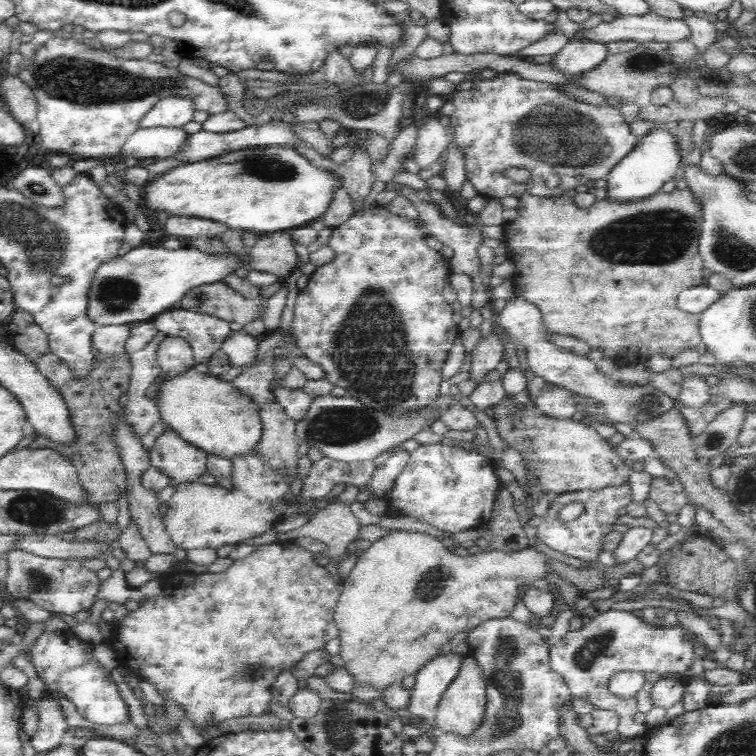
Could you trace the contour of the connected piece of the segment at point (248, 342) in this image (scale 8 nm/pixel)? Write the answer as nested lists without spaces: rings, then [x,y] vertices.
[[[243,329],[231,331],[222,343],[221,350],[234,368],[253,363],[258,352],[259,340]]]

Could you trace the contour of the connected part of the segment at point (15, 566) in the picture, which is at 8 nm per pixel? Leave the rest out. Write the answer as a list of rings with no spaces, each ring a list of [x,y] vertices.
[[[22,550],[7,554],[8,572],[3,594],[11,599],[30,600],[46,612],[74,615],[90,608],[101,582],[96,572],[85,568],[79,560],[41,558]]]

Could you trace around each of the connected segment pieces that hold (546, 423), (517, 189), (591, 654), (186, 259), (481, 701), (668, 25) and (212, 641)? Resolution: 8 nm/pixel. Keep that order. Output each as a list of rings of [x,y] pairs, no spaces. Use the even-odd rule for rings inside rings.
[[[528,389],[508,396],[492,409],[500,438],[529,462],[531,472],[539,478],[542,492],[555,497],[582,490],[600,491],[620,487],[629,481],[631,471],[620,459],[616,448],[581,421],[542,415],[535,407],[534,398],[529,396]]]
[[[498,73],[492,80],[486,80],[486,78],[482,78],[480,75],[479,78],[474,80],[474,85],[471,90],[455,91],[454,94],[452,94],[452,98],[454,111],[449,116],[450,126],[453,130],[452,141],[456,141],[458,147],[464,151],[466,178],[476,187],[478,194],[486,196],[487,198],[504,198],[505,196],[520,198],[520,196],[524,196],[526,193],[533,194],[540,198],[559,197],[565,195],[568,190],[580,186],[580,184],[589,186],[599,178],[606,179],[612,168],[632,150],[632,147],[638,140],[638,137],[636,138],[630,131],[629,124],[624,121],[617,107],[610,105],[593,105],[592,102],[578,101],[575,97],[570,97],[557,85],[526,80],[515,73]],[[510,168],[526,168],[526,170],[530,172],[530,179],[526,183],[516,183],[516,181],[504,175],[504,170],[510,170]]]
[[[612,608],[591,618],[578,630],[568,631],[549,650],[552,670],[556,671],[568,685],[572,698],[584,699],[594,705],[595,710],[612,710],[618,713],[617,732],[622,739],[642,735],[645,724],[637,724],[633,715],[638,712],[637,699],[622,700],[608,690],[608,680],[618,672],[656,672],[662,677],[688,674],[697,659],[695,644],[690,643],[685,628],[674,625],[669,628],[651,624],[634,615],[632,611]]]
[[[185,244],[176,250],[134,247],[128,254],[112,258],[96,270],[88,292],[88,317],[96,326],[153,322],[159,314],[175,308],[188,291],[222,281],[236,270],[248,266],[249,256],[244,258],[240,259],[231,251],[206,254]]]
[[[467,654],[462,660],[462,668],[454,682],[448,686],[444,692],[440,703],[432,716],[432,721],[436,730],[459,734],[460,736],[470,736],[474,730],[480,728],[484,720],[487,702],[487,679],[478,666],[477,660]]]
[[[658,14],[645,16],[624,15],[610,23],[580,30],[582,40],[599,42],[609,46],[612,42],[680,42],[690,38],[690,28],[683,19],[662,18]]]
[[[275,542],[257,546],[257,550],[252,552],[243,560],[236,560],[230,568],[220,573],[210,573],[209,571],[187,568],[185,570],[172,570],[161,577],[161,592],[157,596],[152,596],[148,600],[140,602],[140,607],[134,611],[128,611],[123,620],[118,620],[112,628],[111,648],[115,652],[120,665],[128,668],[141,680],[148,681],[156,687],[156,691],[164,700],[172,700],[178,703],[185,713],[188,713],[190,720],[196,725],[198,732],[205,726],[209,736],[220,735],[216,724],[224,722],[228,718],[242,718],[245,716],[262,716],[269,711],[270,700],[273,699],[272,685],[278,673],[284,669],[293,669],[296,663],[306,654],[324,648],[328,640],[338,637],[339,630],[335,625],[333,614],[341,595],[341,589],[332,575],[326,569],[314,563],[312,553],[306,551],[294,542]]]

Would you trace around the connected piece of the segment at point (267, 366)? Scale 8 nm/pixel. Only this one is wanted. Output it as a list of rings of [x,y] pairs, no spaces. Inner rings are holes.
[[[267,356],[261,363],[250,367],[231,381],[234,388],[251,398],[259,407],[275,402],[274,393],[271,391],[275,376],[272,362],[273,357]]]

